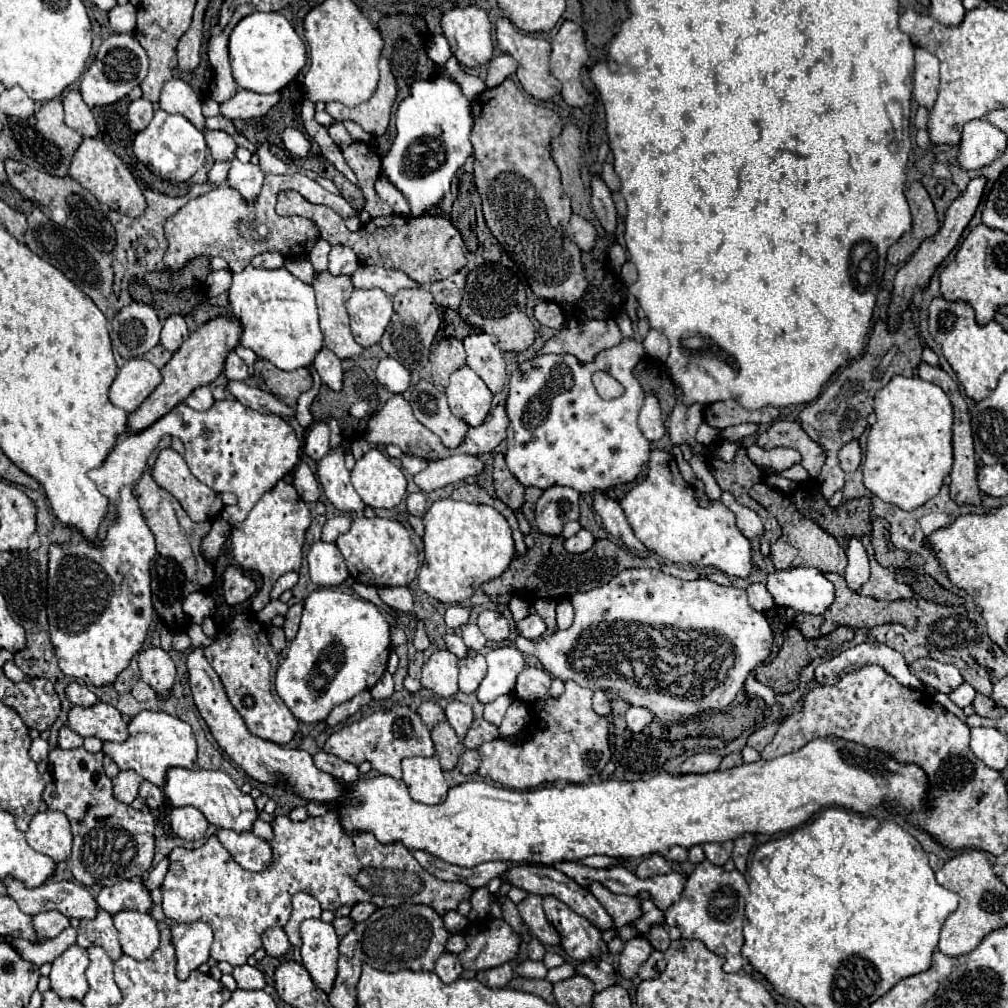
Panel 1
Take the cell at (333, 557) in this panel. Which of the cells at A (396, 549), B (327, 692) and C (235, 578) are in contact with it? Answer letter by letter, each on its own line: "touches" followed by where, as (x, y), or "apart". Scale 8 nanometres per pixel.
A: touches (344, 559)
B: touches (328, 587)
C: apart

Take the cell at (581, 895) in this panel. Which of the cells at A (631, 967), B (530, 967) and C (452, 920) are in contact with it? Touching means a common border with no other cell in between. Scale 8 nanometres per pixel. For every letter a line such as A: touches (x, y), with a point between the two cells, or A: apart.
A: apart
B: apart
C: apart

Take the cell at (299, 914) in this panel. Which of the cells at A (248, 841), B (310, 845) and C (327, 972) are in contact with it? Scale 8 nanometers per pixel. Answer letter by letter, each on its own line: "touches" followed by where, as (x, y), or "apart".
A: apart
B: touches (305, 892)
C: touches (299, 927)

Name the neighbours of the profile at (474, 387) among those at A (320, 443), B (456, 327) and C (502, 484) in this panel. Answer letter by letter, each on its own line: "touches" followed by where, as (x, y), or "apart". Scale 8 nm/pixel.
A: apart
B: apart
C: apart

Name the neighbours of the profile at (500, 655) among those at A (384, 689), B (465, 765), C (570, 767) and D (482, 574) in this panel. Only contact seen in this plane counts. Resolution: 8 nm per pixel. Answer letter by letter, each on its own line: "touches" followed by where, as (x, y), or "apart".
A: apart
B: apart
C: touches (517, 677)
D: apart

